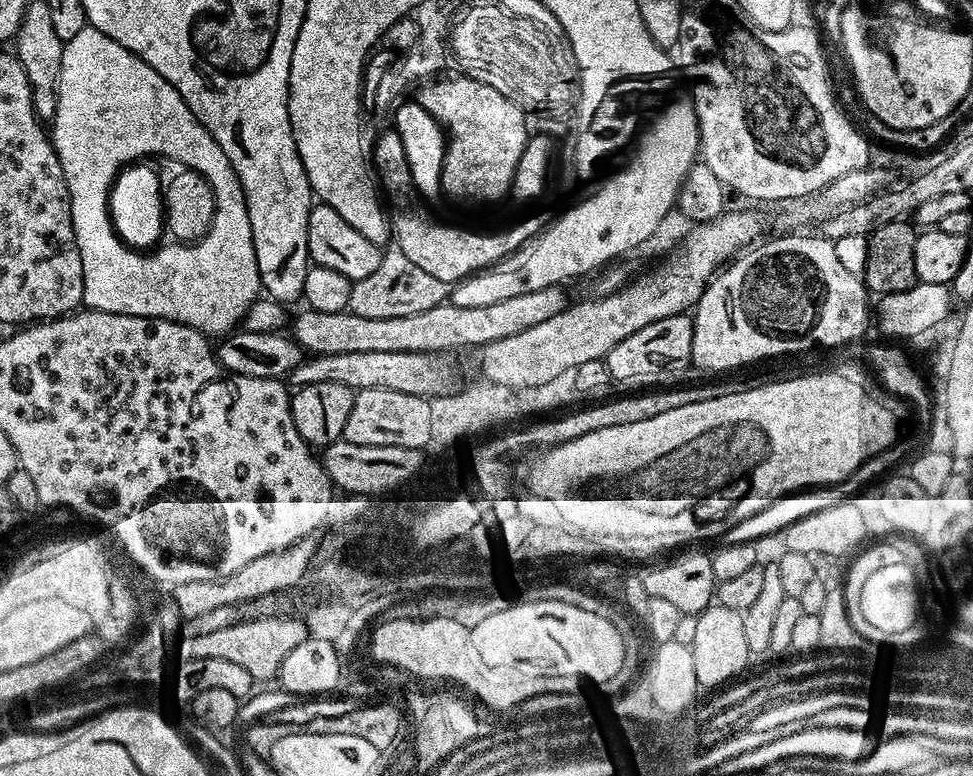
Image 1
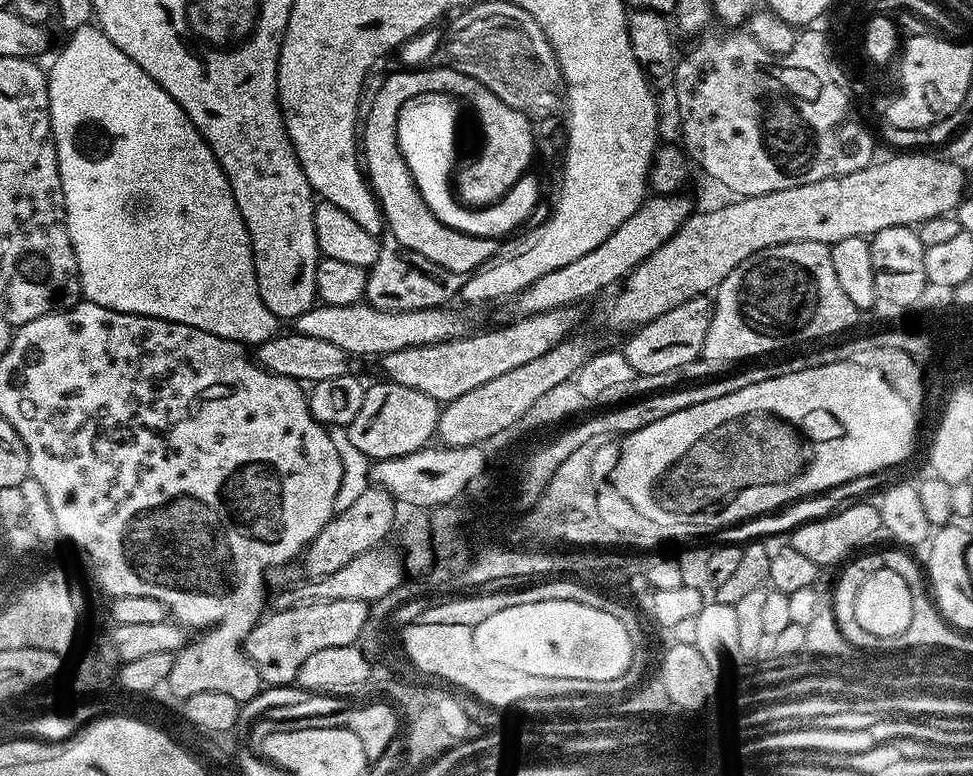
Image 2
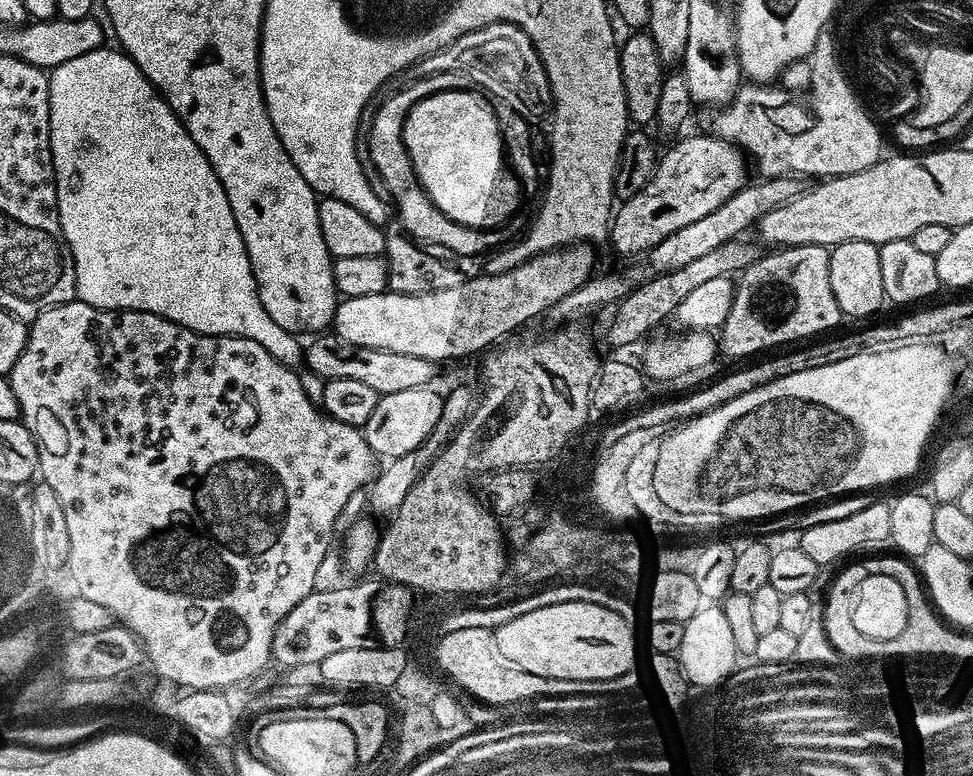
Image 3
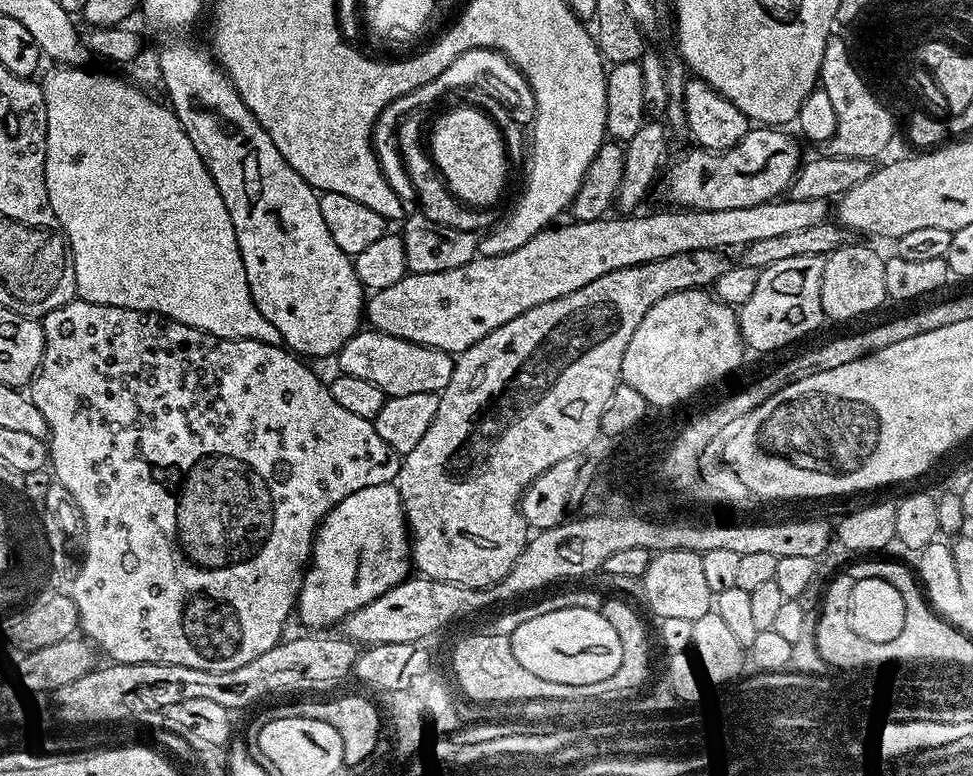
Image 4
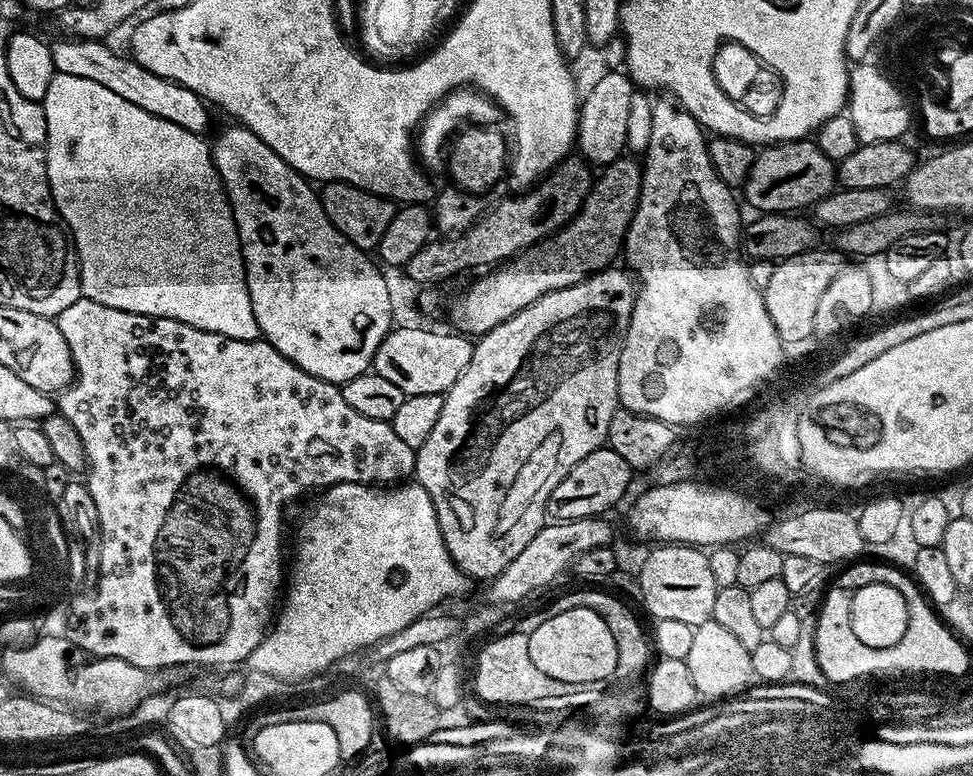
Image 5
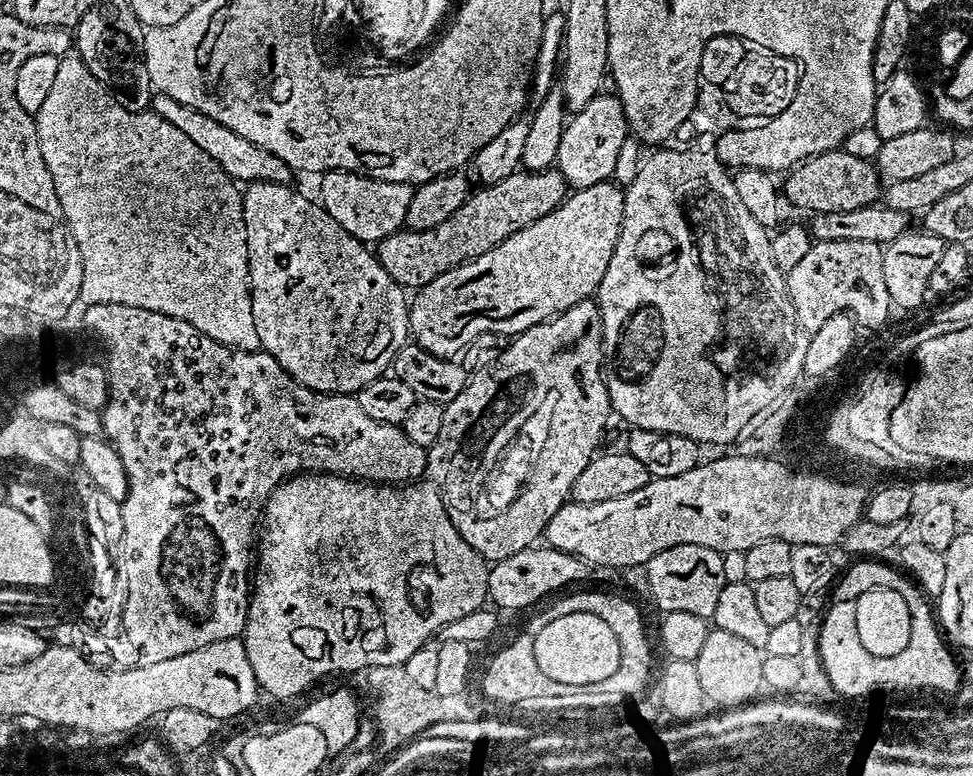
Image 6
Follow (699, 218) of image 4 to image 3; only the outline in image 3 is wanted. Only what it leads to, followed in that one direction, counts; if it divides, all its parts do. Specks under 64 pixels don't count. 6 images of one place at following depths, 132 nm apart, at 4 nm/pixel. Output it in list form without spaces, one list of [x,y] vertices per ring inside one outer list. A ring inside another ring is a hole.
[[[588,242],[555,248],[552,252],[531,256],[526,262],[514,266],[514,270],[506,270],[493,276],[481,274],[462,282],[462,286],[450,286],[447,290],[434,290],[426,294],[386,291],[382,294],[366,294],[362,298],[344,298],[337,303],[330,328],[335,336],[354,346],[391,350],[393,354],[410,354],[413,358],[426,358],[437,362],[460,360],[463,356],[472,356],[480,351],[483,353],[497,342],[511,337],[515,328],[530,323],[535,316],[543,317],[549,308],[566,298],[566,294],[574,294],[578,286],[591,280],[594,275],[592,248],[593,245]]]

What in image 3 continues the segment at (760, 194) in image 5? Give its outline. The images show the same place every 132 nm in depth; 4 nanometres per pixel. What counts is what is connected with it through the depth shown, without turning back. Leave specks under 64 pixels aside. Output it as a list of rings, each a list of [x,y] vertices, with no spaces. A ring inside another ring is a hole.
[[[711,134],[688,136],[680,140],[668,153],[659,157],[656,173],[634,194],[634,198],[623,201],[615,209],[610,220],[612,248],[624,256],[647,253],[649,248],[658,246],[662,238],[670,238],[682,226],[706,218],[726,198],[738,194],[749,183],[750,164],[735,144]]]

